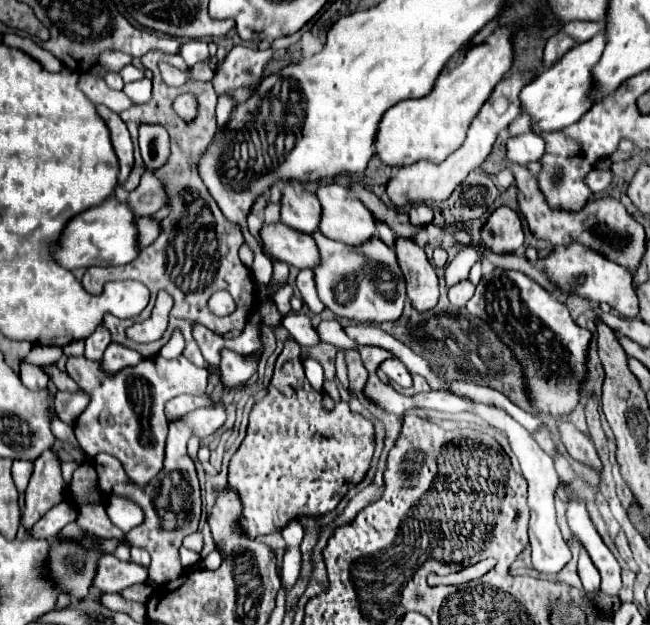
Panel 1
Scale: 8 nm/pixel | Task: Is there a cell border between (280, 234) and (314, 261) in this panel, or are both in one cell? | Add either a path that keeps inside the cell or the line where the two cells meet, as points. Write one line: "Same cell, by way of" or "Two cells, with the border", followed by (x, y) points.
Same cell, by way of (296, 247)

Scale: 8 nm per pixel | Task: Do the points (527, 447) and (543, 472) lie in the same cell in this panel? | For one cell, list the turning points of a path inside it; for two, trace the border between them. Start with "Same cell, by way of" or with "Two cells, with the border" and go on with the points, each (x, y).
Same cell, by way of (533, 460)

